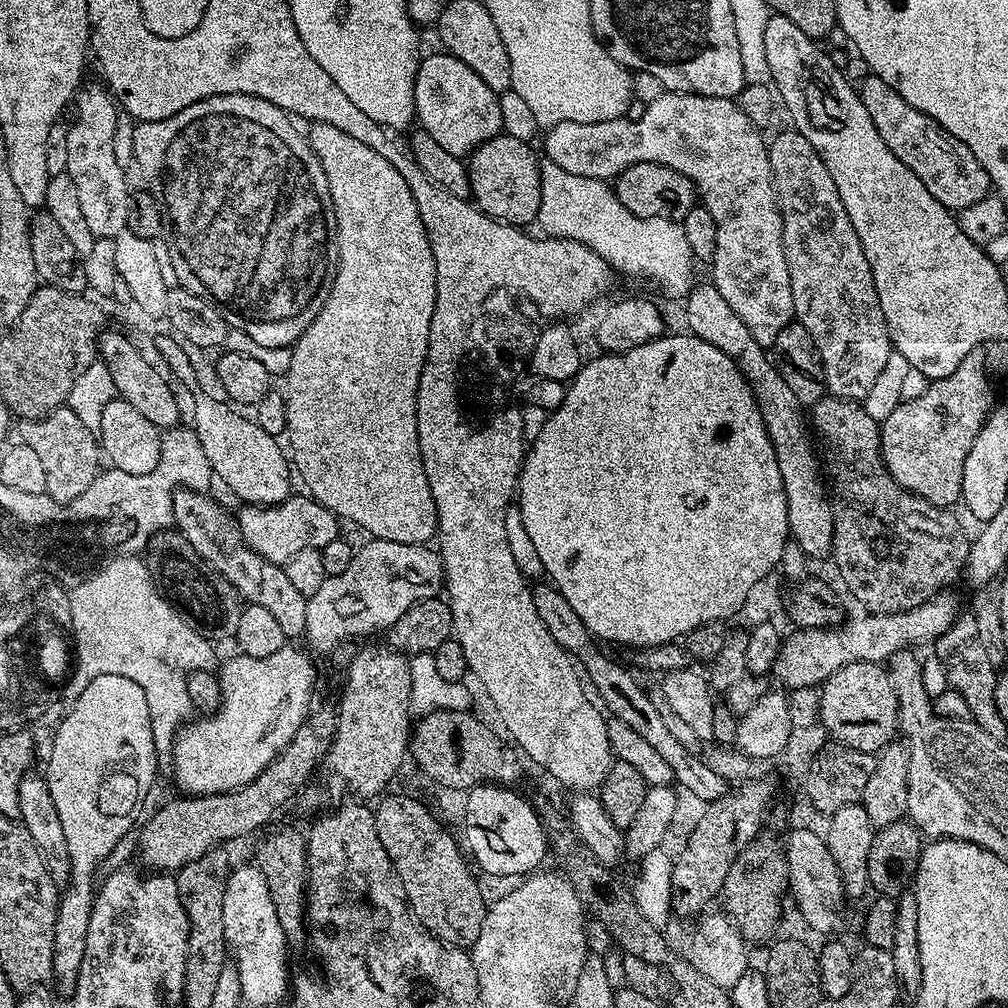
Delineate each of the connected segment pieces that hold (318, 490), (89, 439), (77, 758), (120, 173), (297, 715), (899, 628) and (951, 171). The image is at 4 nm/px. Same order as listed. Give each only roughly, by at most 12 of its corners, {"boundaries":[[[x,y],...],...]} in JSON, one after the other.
{"boundaries":[[[311,125],[338,266],[290,460],[369,537],[437,535],[416,399],[434,250],[406,178]],[[67,406],[25,423],[23,443],[63,506],[102,471],[97,433]],[[98,674],[46,771],[70,878],[52,980],[71,997],[100,863],[158,763],[144,688]],[[81,87],[66,166],[90,234],[127,229],[130,187],[114,154],[118,108]],[[300,648],[235,654],[220,707],[176,735],[189,796],[258,778],[310,715]],[[945,590],[783,641],[775,675],[816,688],[854,662],[935,645],[961,615]],[[871,74],[862,106],[898,162],[950,210],[992,180],[965,144]]]}

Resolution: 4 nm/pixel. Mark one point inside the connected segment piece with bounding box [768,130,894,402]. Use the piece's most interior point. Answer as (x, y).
(834, 297)

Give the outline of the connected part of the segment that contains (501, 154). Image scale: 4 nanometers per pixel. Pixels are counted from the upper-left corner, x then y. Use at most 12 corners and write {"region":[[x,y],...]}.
{"region":[[501,134],[467,161],[471,199],[528,226],[542,202],[541,161]]}

